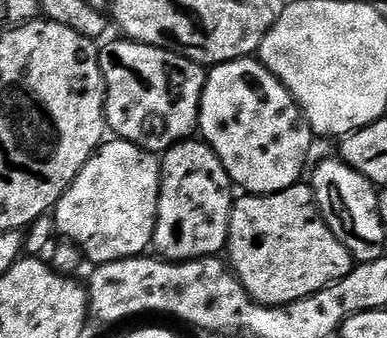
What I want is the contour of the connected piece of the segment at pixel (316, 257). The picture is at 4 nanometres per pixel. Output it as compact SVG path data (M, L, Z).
M296 184L276 194L247 194L236 197L229 224L226 253L231 254L229 265L245 292L249 292L252 300L263 306L288 306L290 302L313 296L326 286L338 284L353 269L351 254L325 224L315 202L315 193L307 184Z

